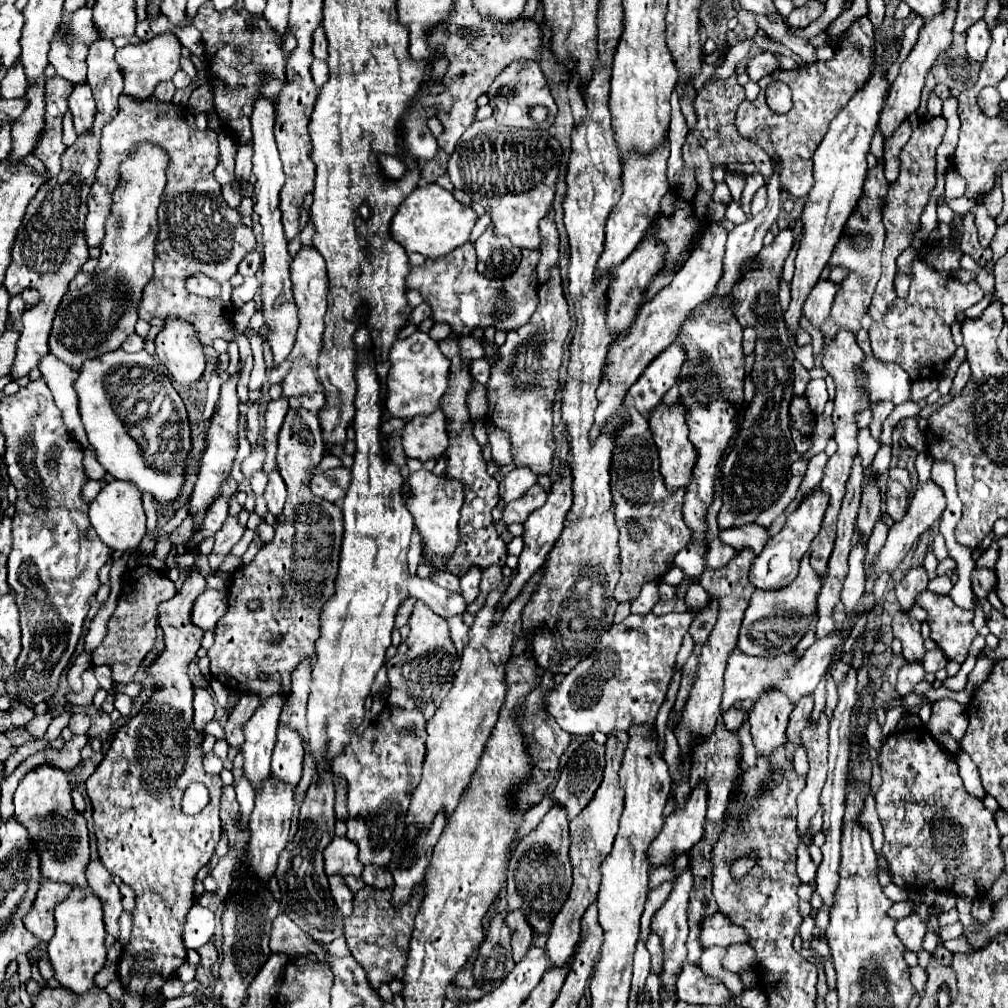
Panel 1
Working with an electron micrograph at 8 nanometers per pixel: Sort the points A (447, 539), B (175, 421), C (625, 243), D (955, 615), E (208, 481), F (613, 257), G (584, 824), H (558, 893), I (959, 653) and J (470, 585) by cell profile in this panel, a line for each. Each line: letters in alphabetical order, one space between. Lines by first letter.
A
B
C F
D I
E
G
H
J

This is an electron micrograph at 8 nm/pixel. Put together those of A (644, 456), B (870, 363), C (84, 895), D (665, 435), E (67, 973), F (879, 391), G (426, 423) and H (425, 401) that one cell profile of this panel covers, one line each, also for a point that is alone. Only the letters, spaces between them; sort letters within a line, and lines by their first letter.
A
B F
C E
D
G
H

